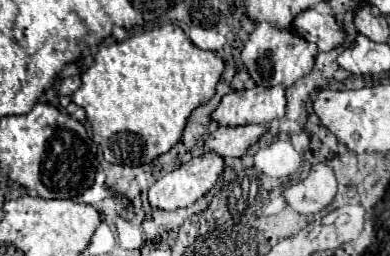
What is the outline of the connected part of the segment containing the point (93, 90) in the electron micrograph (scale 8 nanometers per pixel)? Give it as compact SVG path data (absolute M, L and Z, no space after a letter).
M161 25L121 43L99 49L93 67L83 71L83 85L73 93L73 103L85 109L93 127L93 141L103 147L105 159L115 165L145 165L179 143L189 115L215 95L215 85L225 69L223 59L213 51L195 47L177 25Z

